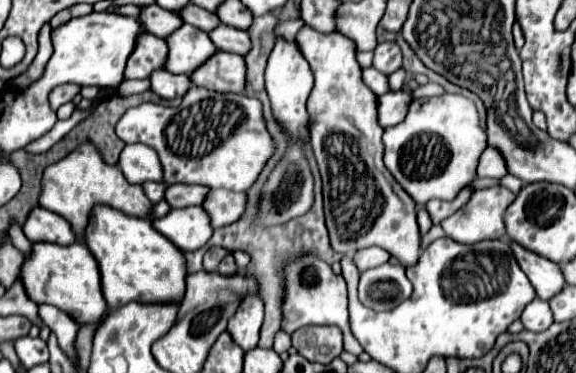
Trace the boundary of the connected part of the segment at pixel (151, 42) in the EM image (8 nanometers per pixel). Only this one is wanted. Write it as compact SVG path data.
M141 33L135 41L135 49L125 65L125 79L147 79L151 71L163 69L167 47L163 39L151 33Z

